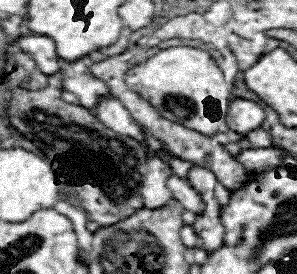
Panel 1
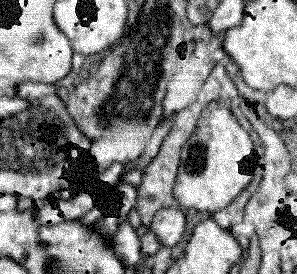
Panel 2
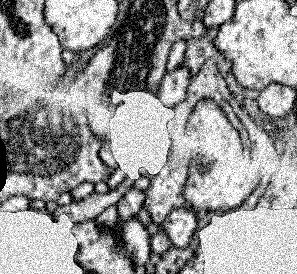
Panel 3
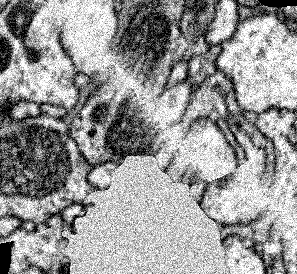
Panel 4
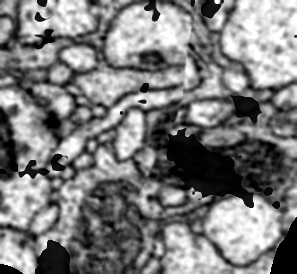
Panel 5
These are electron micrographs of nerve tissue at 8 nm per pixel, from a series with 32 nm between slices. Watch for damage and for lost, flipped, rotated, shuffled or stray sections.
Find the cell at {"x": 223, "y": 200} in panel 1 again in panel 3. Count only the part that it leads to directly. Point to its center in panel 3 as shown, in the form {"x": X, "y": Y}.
{"x": 110, "y": 218}

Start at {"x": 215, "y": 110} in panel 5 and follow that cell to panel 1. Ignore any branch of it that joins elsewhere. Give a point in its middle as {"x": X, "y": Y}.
{"x": 111, "y": 111}

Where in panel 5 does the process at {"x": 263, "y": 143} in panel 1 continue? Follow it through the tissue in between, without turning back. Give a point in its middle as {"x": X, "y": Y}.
{"x": 60, "y": 73}

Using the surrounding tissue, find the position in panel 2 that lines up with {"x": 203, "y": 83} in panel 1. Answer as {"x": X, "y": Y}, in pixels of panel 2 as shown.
{"x": 222, "y": 180}

